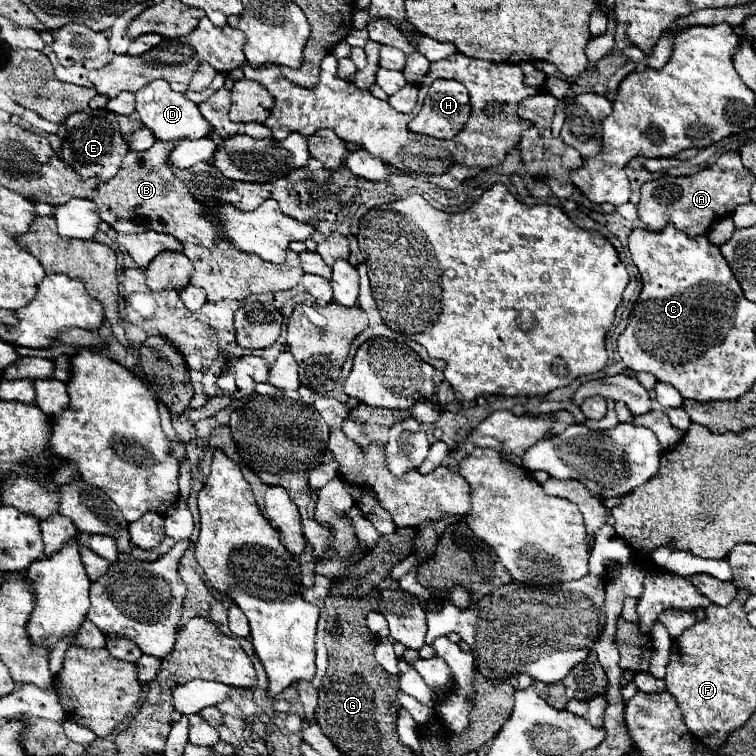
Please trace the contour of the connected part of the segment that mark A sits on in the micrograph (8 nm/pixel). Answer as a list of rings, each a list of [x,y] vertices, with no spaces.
[[[729,151],[721,155],[711,169],[703,169],[695,175],[687,177],[675,177],[659,181],[649,181],[641,187],[641,201],[637,205],[639,219],[651,229],[661,231],[667,223],[673,223],[679,231],[685,231],[689,237],[705,235],[709,233],[711,223],[715,223],[721,217],[727,217],[733,213],[737,205],[749,203],[749,191],[755,177],[743,167],[739,151]]]

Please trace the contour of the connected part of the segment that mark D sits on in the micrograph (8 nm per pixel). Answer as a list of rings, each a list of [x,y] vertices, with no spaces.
[[[155,79],[149,85],[141,87],[137,93],[137,107],[135,111],[139,113],[141,123],[153,133],[155,139],[161,141],[179,141],[179,139],[201,139],[207,133],[211,133],[211,125],[201,117],[199,107],[189,101],[183,93],[175,93],[169,83],[163,79]]]

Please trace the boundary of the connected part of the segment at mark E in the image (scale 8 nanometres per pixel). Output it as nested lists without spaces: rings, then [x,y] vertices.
[[[89,109],[89,111],[73,113],[65,121],[65,129],[67,129],[67,135],[59,151],[61,161],[65,161],[73,171],[77,171],[81,179],[97,177],[101,181],[109,181],[119,169],[121,157],[129,151],[127,143],[121,139],[117,115],[111,111],[103,111],[103,109],[95,109],[95,111]]]

